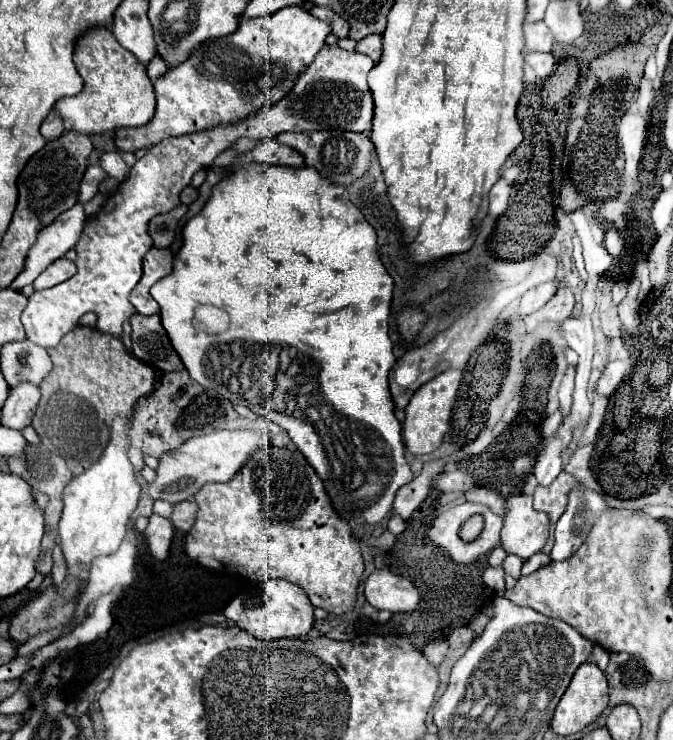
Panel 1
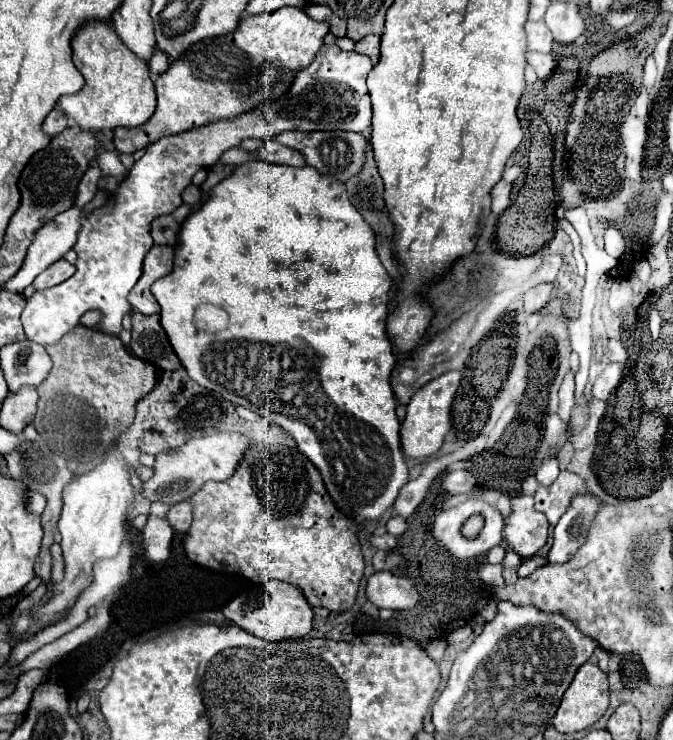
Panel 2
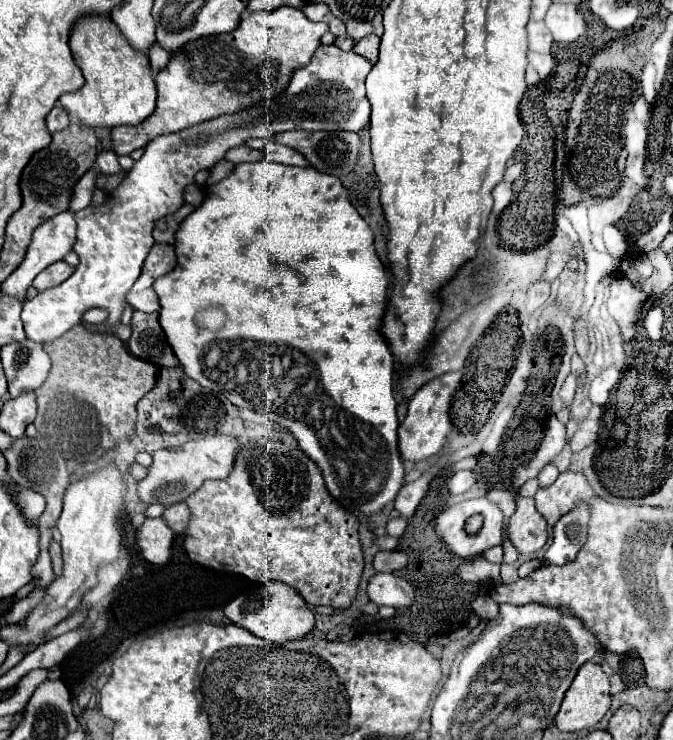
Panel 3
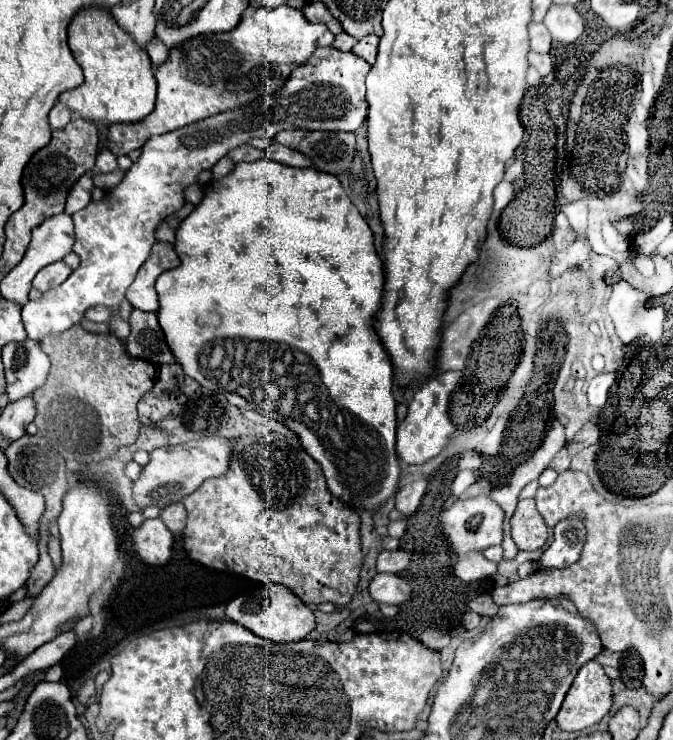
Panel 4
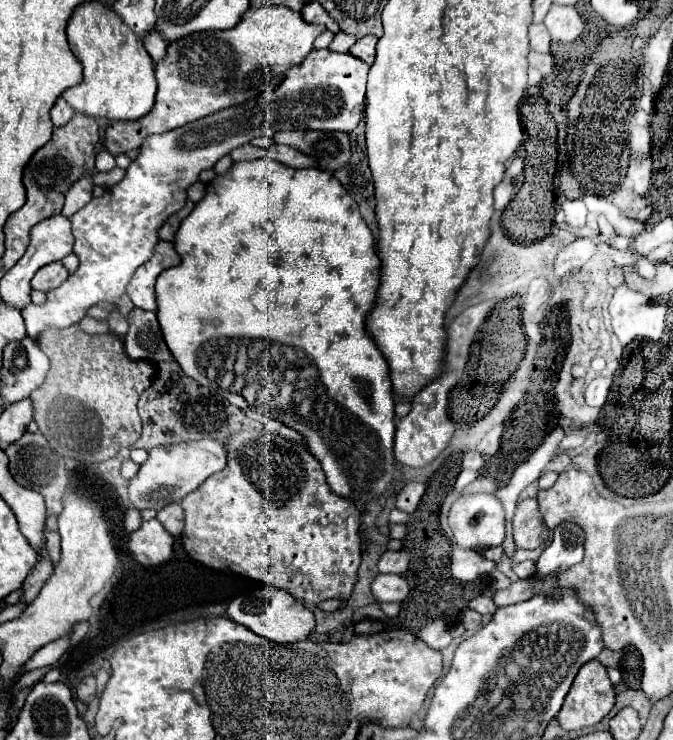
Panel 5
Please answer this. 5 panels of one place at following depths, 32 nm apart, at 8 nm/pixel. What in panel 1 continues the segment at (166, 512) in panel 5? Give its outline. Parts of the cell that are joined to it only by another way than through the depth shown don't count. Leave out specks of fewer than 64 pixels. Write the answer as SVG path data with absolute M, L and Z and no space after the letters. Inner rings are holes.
M192 500L188 502L178 502L174 504L174 510L170 514L170 520L174 524L176 530L188 532L196 520L196 504L192 504Z

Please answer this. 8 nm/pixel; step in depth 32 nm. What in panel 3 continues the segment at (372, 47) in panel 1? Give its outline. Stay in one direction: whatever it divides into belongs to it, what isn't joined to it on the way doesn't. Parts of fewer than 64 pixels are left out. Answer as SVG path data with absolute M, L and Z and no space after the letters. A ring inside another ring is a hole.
M370 34L370 36L364 36L360 42L356 42L356 46L352 50L356 54L364 56L366 60L370 60L372 64L376 64L376 60L378 60L378 44L380 44L380 38Z

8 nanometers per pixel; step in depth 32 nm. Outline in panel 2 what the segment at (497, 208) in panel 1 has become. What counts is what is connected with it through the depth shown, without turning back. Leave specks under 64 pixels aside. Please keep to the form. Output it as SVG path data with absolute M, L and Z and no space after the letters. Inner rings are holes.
M500 180L492 188L492 214L500 216L508 208L508 204L510 204L510 190L512 190L512 186L506 180Z

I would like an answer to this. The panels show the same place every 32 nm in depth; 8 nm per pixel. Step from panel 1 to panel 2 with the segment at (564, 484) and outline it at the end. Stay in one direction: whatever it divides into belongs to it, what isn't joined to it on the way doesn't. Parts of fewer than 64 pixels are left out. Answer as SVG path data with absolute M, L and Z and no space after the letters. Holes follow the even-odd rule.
M560 472L556 482L550 486L540 486L534 494L534 502L536 502L536 510L542 512L546 516L548 522L555 526L561 516L567 511L568 502L574 496L584 496L584 494L593 494L588 490L586 482L572 472Z

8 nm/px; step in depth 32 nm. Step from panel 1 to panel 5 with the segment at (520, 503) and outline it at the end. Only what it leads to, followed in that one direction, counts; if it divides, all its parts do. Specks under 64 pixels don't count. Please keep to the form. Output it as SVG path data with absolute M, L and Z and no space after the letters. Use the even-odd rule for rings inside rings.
M528 498L518 504L512 526L514 526L514 542L520 548L534 550L548 540L548 528L542 520L536 498Z

